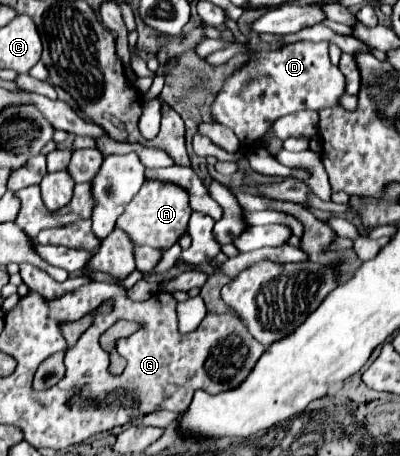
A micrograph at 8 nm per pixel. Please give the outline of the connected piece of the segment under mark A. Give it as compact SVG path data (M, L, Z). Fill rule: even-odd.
M147 181L139 193L131 199L131 203L125 207L121 217L117 219L117 229L127 233L127 237L133 241L133 245L147 245L159 251L167 251L177 243L177 239L187 231L191 207L187 191L181 189L175 183L163 183L163 181Z

